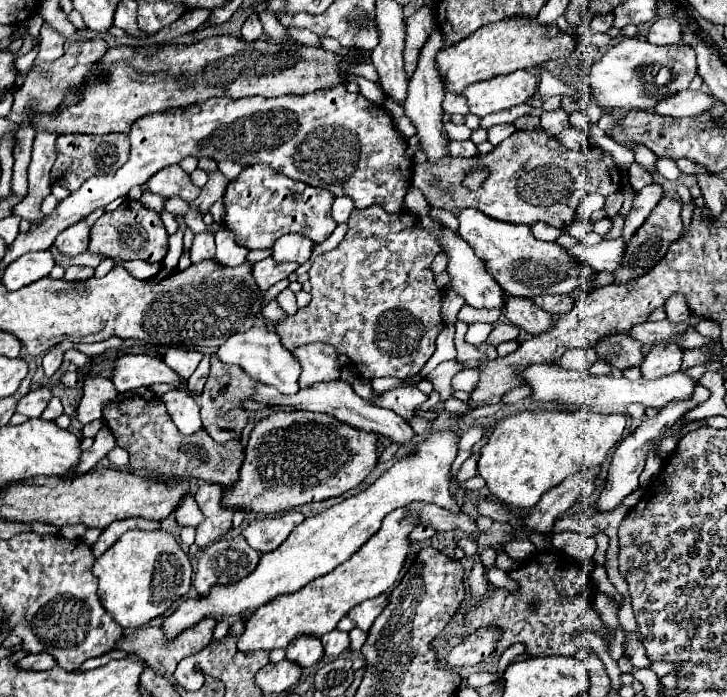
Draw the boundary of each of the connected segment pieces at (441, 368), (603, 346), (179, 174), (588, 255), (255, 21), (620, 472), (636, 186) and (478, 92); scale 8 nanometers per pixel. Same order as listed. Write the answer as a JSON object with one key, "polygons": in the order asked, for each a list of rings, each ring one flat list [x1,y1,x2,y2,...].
{"polygons":[[[444,361,440,363,434,371,430,371,424,379,430,381,434,385,434,389,440,393,440,403,444,403,450,395,452,395,452,387,450,387,450,379,452,375,456,375,456,371,462,371,462,365,456,361]],[[628,335,606,337,594,349,598,357,610,361,616,375,620,375,620,371,624,371,626,367,638,367,642,363,642,355,640,355,642,345,632,341]],[[170,165,168,169,160,169,160,173,156,173,148,179,146,187,148,187,150,193,162,195,164,199,178,195,188,203,192,199,196,199,201,193,201,188,192,185,190,177,182,171,180,165]],[[616,239,616,241,602,241,598,245,586,245,586,243,576,243,572,249,568,249,568,255,584,265,590,265,596,273,600,271,614,271,620,265,620,257,624,255,626,243]],[[252,13,246,21,244,21,244,25,242,25,242,39,244,41,256,41,256,39,260,39,264,33,262,33,262,23,260,23,260,19,258,19,258,13]],[[696,385,696,389,694,389,694,393,692,393,690,399,670,401,664,409,658,411,658,415,656,415,654,419,644,419,634,433,630,433,628,437,624,437,624,439,616,445,616,451,614,451,614,455,612,455,612,463,610,463,610,469,608,469,606,487,604,487,604,491,602,491,600,499,598,499,598,511,610,511,610,509,618,507,620,501,638,487,638,477,640,477,640,473,642,473,642,469,644,469,646,457,648,457,648,453,650,453,650,449,652,449,652,443,658,441,668,429,672,429,672,427,676,425,676,421,678,421,684,413,688,413,688,411,694,409,694,407,698,407,698,405,704,403,708,397,710,397,708,389,702,387,702,385]],[[634,163,634,165,628,169,628,175,630,175,630,185,632,185,632,189,634,189,636,193,638,193,642,187,654,183,652,175,650,175,644,167,640,167,638,163]],[[524,69,498,75,464,89,470,113,486,117,490,113,506,111,514,105,526,103,536,93,536,77]]]}

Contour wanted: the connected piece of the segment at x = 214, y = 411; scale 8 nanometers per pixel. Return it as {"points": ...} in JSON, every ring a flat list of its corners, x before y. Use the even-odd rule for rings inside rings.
{"points":[[216,353,210,355,210,375,208,375,204,391,200,395,200,407,202,407,200,413,202,413,202,425,204,425,204,429,218,443,226,443,226,441,238,439,242,435,242,429,248,423,248,413,242,409,240,403,244,399,250,399,252,385,254,385,254,381,248,379,248,375,240,367,222,363]]}

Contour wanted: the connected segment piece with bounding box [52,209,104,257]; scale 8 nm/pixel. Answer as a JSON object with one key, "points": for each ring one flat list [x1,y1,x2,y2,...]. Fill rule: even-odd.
{"points":[[96,209,96,213,88,215,84,221,78,221,78,225,64,229,56,237,52,249,58,251,58,253,62,253,62,255,66,255,66,257,76,257,76,255,84,253,86,245,88,245,88,231,94,225,94,221,98,217,102,217,102,215,104,215,104,209]]}

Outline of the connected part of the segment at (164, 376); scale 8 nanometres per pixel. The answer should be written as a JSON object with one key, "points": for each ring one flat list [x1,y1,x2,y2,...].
{"points":[[124,355,124,357,116,359,112,381,120,393,132,391,142,385,150,387,154,383,168,383,176,389,190,393,192,397,198,397,198,393,188,389,186,379,182,379,178,373,174,373,162,361,162,357,154,357,154,355]]}

